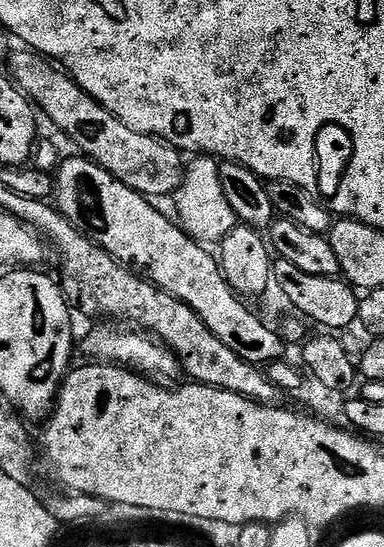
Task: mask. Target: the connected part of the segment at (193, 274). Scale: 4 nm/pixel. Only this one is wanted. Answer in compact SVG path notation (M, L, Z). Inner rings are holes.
M73 154L70 160L69 157L62 159L55 173L57 211L62 212L67 222L71 222L71 226L78 228L95 246L111 254L111 258L115 258L123 267L130 268L136 276L148 280L159 290L171 294L171 298L179 298L179 302L191 306L191 310L195 310L195 314L203 318L207 330L211 330L211 334L215 334L215 338L219 338L223 346L229 347L234 354L239 354L239 358L258 366L268 366L282 359L286 355L285 348L287 349L282 333L278 329L276 332L275 329L268 328L245 305L248 303L233 291L227 278L221 272L218 257L208 247L191 239L181 228L180 223L172 219L169 221L153 204L156 203L150 197L131 190L131 186L123 186L123 182L119 182L107 170L100 168L94 160L80 154Z

